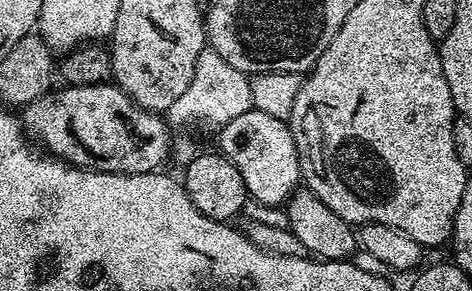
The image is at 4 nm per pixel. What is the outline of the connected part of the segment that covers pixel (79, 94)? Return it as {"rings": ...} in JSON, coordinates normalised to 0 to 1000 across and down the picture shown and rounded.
{"rings":[[[242,282],[129,299],[123,309],[119,302],[100,313],[47,371],[49,423],[66,450],[68,440],[76,450],[74,478],[108,533],[157,577],[195,577],[203,591],[239,591],[269,605],[326,591],[345,581],[347,560],[358,560],[369,467],[341,388],[322,385],[314,371],[294,371]]]}

